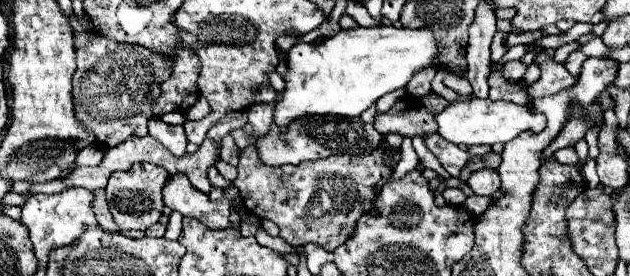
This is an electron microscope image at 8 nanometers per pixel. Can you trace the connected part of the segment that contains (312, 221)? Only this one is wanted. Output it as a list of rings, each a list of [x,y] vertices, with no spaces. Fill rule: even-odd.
[[[251,144],[245,150],[241,150],[239,160],[239,174],[233,180],[233,186],[239,188],[239,194],[243,198],[243,206],[249,214],[257,216],[259,220],[271,220],[279,226],[281,238],[291,246],[305,246],[309,242],[321,244],[325,250],[335,250],[343,242],[347,242],[357,226],[357,220],[363,214],[373,214],[375,210],[375,186],[379,180],[389,178],[389,168],[385,164],[377,164],[377,152],[373,156],[331,156],[329,160],[319,162],[301,162],[297,166],[267,166],[259,160],[257,148]]]

